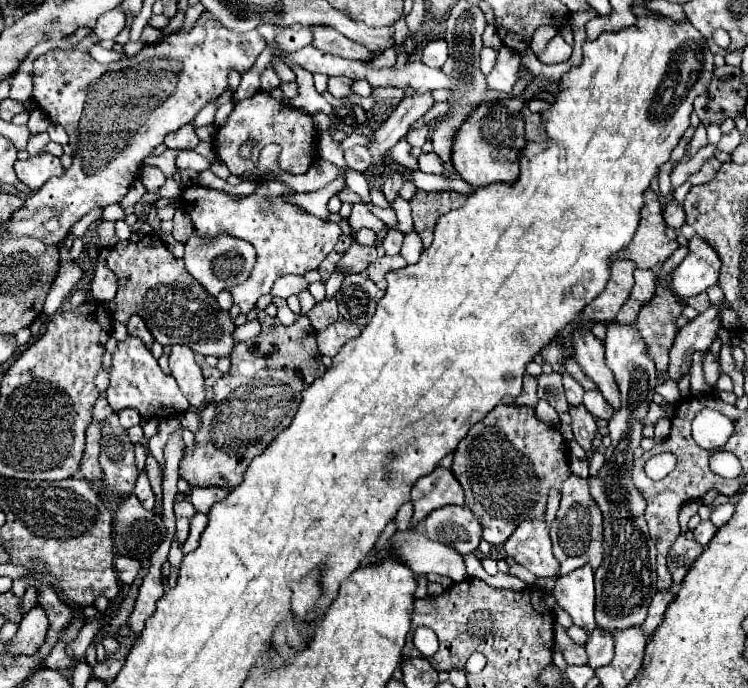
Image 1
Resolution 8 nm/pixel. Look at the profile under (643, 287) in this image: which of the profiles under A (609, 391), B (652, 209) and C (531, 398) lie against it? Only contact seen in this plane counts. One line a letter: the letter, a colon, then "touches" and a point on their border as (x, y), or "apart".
A: apart
B: touches (644, 269)
C: apart

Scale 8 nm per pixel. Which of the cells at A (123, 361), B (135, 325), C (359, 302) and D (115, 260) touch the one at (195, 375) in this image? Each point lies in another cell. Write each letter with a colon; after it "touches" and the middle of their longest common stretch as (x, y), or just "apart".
A: touches (181, 390)
B: apart
C: apart
D: touches (187, 346)

